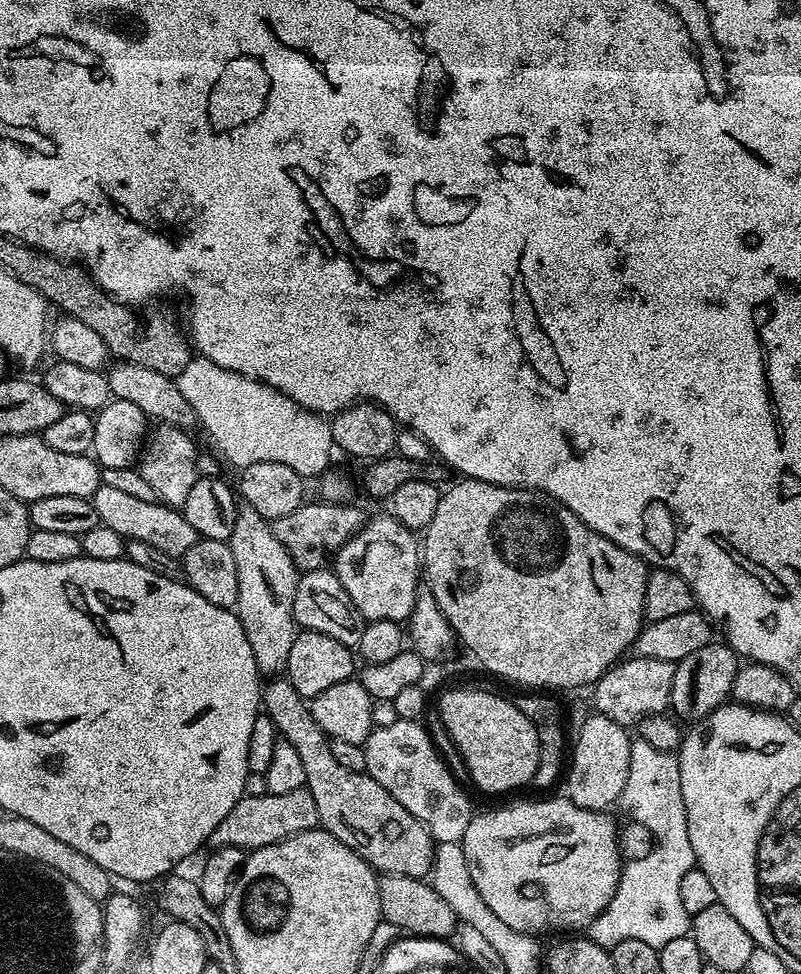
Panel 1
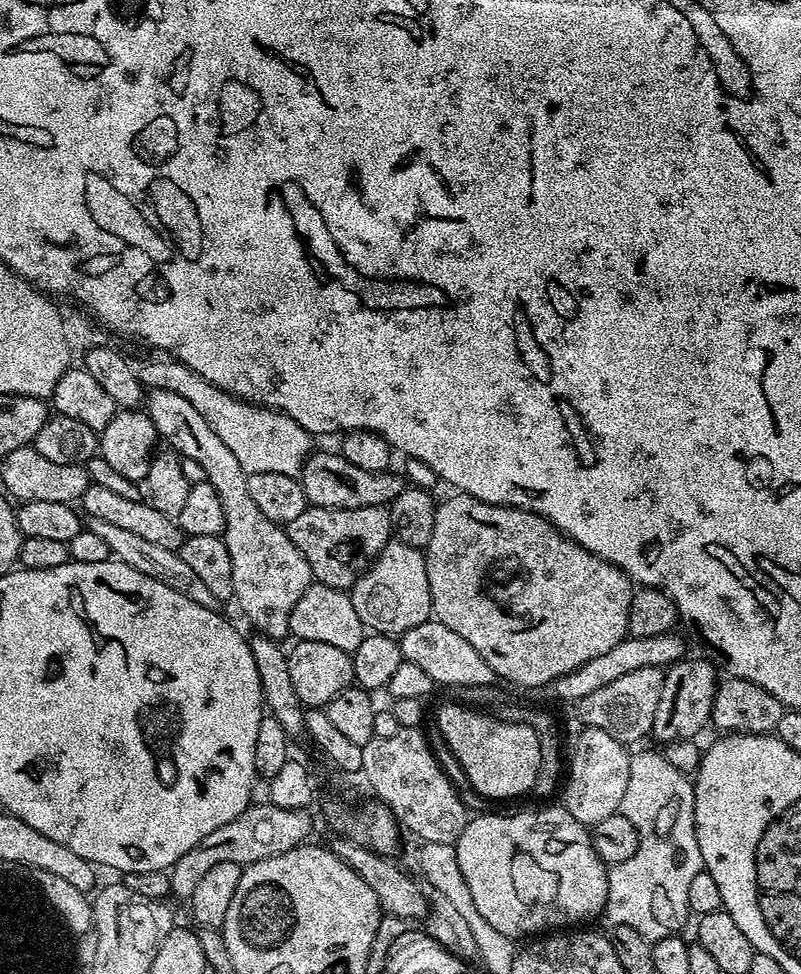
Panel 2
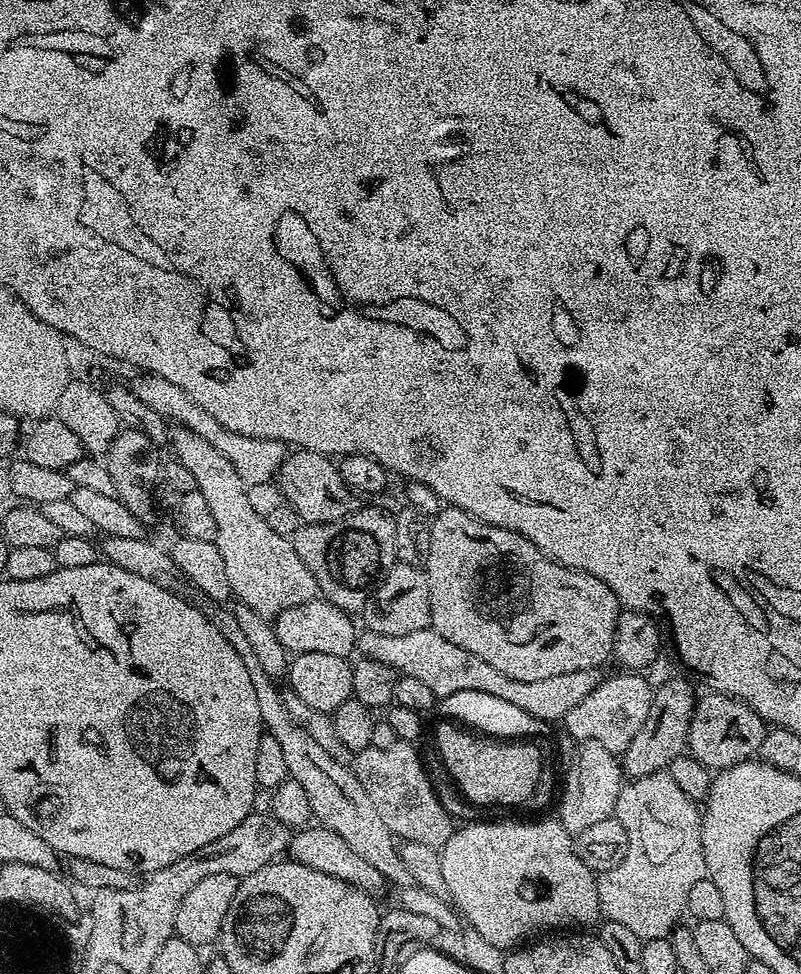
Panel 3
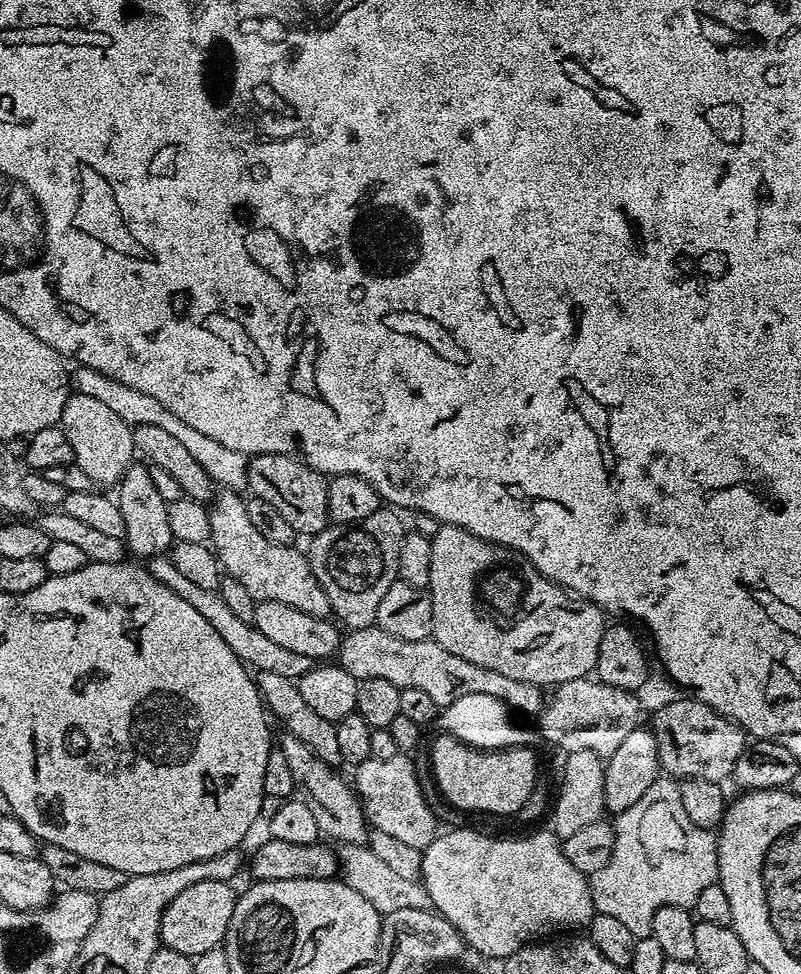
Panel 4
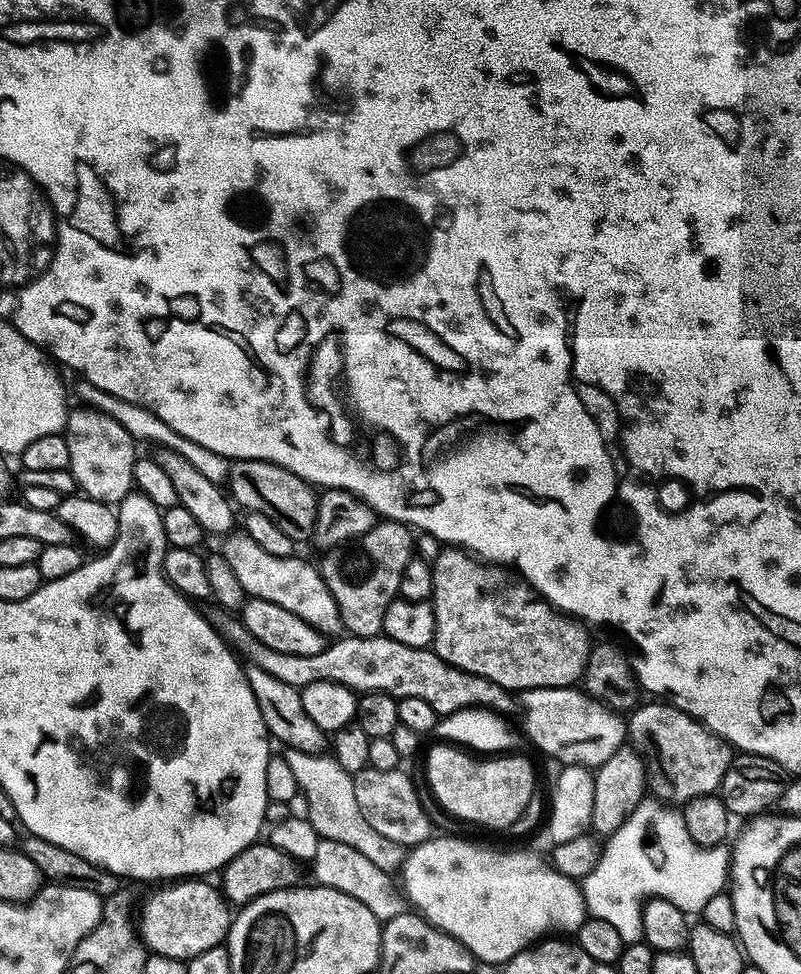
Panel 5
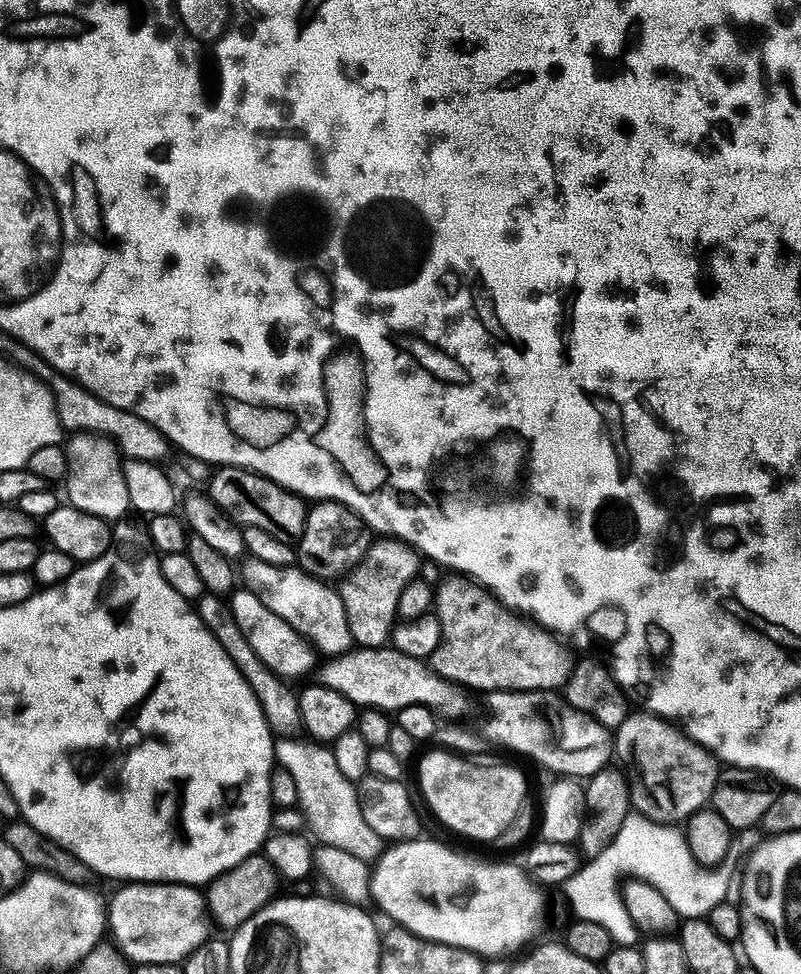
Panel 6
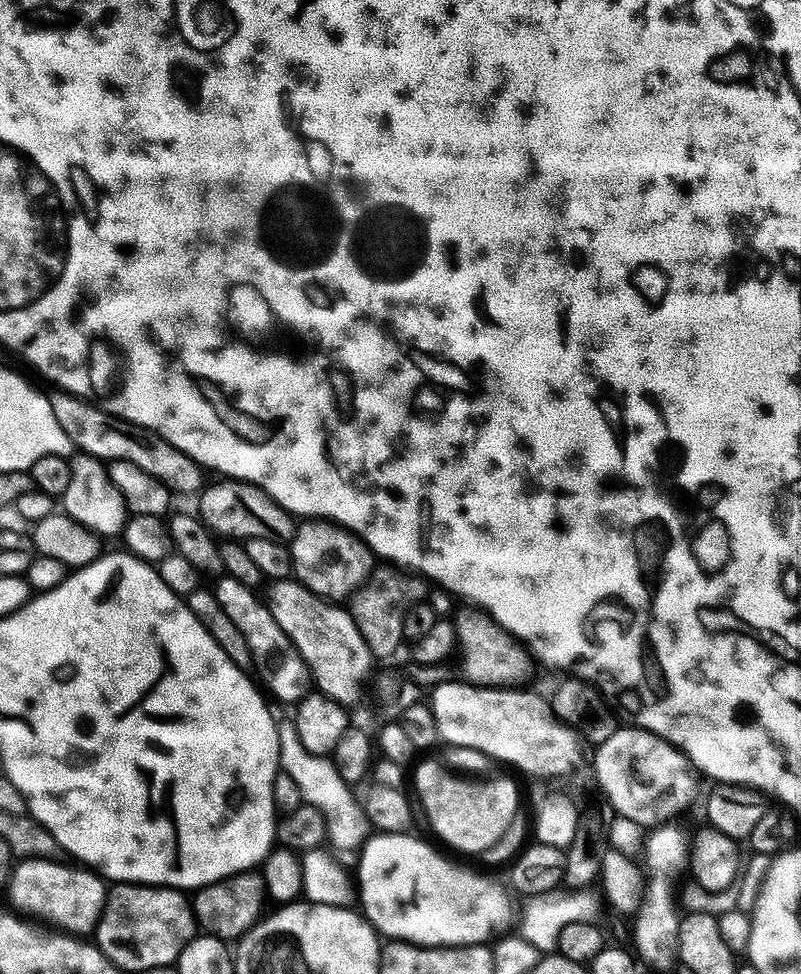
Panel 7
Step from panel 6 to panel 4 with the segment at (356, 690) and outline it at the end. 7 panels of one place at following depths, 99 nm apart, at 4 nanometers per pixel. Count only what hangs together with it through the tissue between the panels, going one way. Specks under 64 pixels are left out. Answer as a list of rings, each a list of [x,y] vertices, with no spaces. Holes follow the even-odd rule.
[[[375,626],[351,629],[341,639],[338,663],[357,682],[382,678],[392,682],[398,689],[423,690],[429,698],[434,698],[434,702],[441,709],[450,702],[458,702],[458,698],[466,698],[466,694],[490,694],[490,698],[498,698],[503,704],[508,705],[513,713],[524,718],[536,718],[539,717],[546,703],[546,696],[540,693],[543,692],[541,685],[518,682],[518,678],[506,678],[506,674],[498,674],[498,670],[486,670],[486,666],[474,666],[474,662],[466,662],[466,658],[458,658],[458,654],[450,654],[450,650],[442,650],[442,646],[438,646],[438,642],[434,639],[406,642],[406,638],[394,638],[394,634],[386,634],[386,630]]]

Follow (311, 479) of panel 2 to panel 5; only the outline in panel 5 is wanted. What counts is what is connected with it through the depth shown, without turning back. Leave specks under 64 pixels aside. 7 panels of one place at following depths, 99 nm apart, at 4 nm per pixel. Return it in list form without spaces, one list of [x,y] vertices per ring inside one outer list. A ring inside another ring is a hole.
[[[234,460],[228,465],[226,492],[233,505],[244,512],[257,512],[270,518],[278,530],[297,542],[311,537],[316,525],[318,492],[296,474],[265,460]]]

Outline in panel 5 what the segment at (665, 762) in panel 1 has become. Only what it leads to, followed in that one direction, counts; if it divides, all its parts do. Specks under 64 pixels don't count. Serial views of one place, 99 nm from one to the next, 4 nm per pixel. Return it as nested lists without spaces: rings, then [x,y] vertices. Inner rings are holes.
[[[642,799],[621,828],[607,837],[594,870],[582,881],[587,915],[594,920],[610,922],[624,945],[639,944],[644,939],[642,901],[645,898],[674,902],[685,914],[700,914],[714,894],[725,891],[730,880],[732,853],[729,845],[698,846],[698,842],[690,838],[683,815],[675,807],[651,799]]]

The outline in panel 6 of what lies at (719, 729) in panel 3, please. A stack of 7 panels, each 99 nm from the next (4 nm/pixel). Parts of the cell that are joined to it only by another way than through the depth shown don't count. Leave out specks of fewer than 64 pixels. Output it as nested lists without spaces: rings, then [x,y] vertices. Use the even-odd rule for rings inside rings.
[[[647,710],[633,711],[614,729],[614,756],[627,777],[631,807],[647,820],[669,826],[687,821],[705,807],[721,774],[716,757],[707,748]]]

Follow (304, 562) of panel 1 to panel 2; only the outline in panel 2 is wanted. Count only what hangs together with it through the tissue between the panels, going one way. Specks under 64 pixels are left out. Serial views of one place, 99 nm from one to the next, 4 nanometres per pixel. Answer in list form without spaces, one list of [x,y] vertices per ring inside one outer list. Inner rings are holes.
[[[309,506],[294,518],[294,522],[286,525],[286,531],[290,542],[306,558],[306,562],[312,571],[313,581],[317,584],[325,584],[331,588],[351,589],[361,572],[376,559],[376,555],[388,545],[388,541],[393,539],[392,513],[387,507],[362,506],[354,510],[345,508],[317,508]]]

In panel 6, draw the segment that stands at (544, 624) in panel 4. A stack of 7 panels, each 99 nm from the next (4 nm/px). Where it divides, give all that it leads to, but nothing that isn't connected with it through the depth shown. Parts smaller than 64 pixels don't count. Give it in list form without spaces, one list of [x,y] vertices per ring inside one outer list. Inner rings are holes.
[[[459,574],[439,581],[434,615],[442,626],[443,642],[427,658],[428,667],[465,689],[490,692],[551,692],[563,689],[574,656],[547,628],[523,618],[501,604],[486,588]]]

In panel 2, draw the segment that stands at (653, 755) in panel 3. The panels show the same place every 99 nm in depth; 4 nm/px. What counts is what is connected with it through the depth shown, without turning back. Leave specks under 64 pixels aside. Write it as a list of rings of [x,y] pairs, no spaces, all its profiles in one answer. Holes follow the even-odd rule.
[[[690,656],[671,665],[664,675],[662,695],[654,712],[651,737],[655,737],[660,744],[697,737],[697,733],[711,721],[718,684],[718,675],[716,676],[713,666],[702,658]]]

